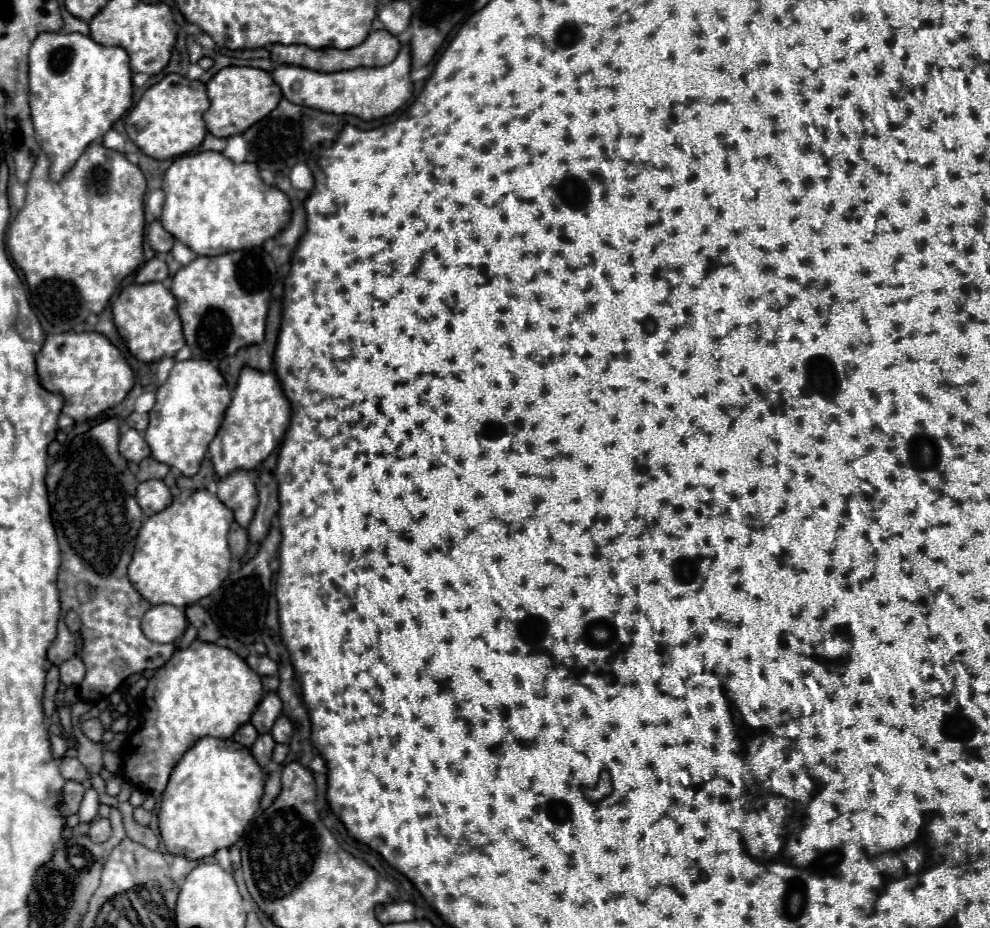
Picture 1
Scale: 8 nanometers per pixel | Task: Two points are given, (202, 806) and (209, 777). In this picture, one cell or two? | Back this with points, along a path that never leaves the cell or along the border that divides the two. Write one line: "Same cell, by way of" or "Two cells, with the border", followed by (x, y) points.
Same cell, by way of (195, 804)

